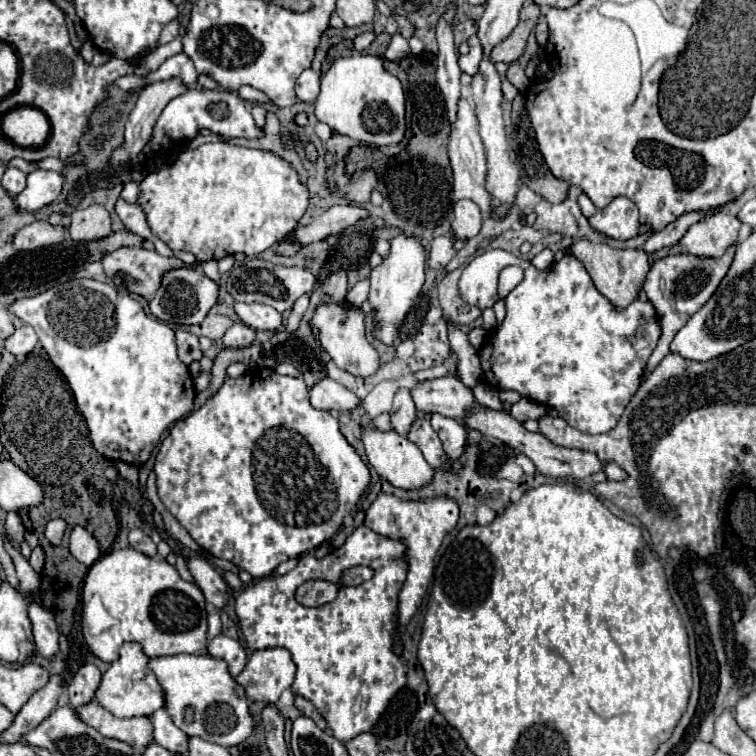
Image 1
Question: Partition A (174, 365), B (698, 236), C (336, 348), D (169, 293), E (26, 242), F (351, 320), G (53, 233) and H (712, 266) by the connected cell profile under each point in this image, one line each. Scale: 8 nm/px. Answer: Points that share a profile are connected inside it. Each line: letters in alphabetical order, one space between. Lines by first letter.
A
B
C F
D
E G
H

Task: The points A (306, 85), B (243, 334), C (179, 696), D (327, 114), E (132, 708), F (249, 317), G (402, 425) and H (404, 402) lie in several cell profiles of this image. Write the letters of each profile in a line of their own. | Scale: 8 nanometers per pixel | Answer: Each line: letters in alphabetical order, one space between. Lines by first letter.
A
B
C
D
E
F
G H

